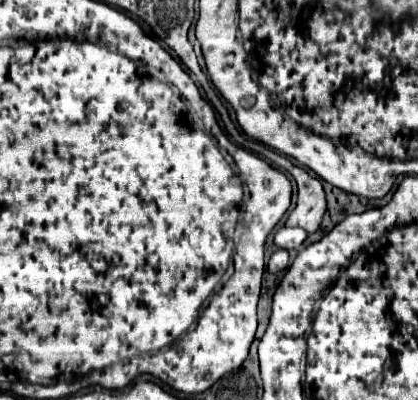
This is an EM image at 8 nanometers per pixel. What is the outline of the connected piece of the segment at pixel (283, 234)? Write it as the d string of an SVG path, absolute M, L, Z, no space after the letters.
M281 227L277 233L275 233L275 245L281 247L281 249L299 249L303 245L303 241L307 239L307 231L301 229L301 227Z

